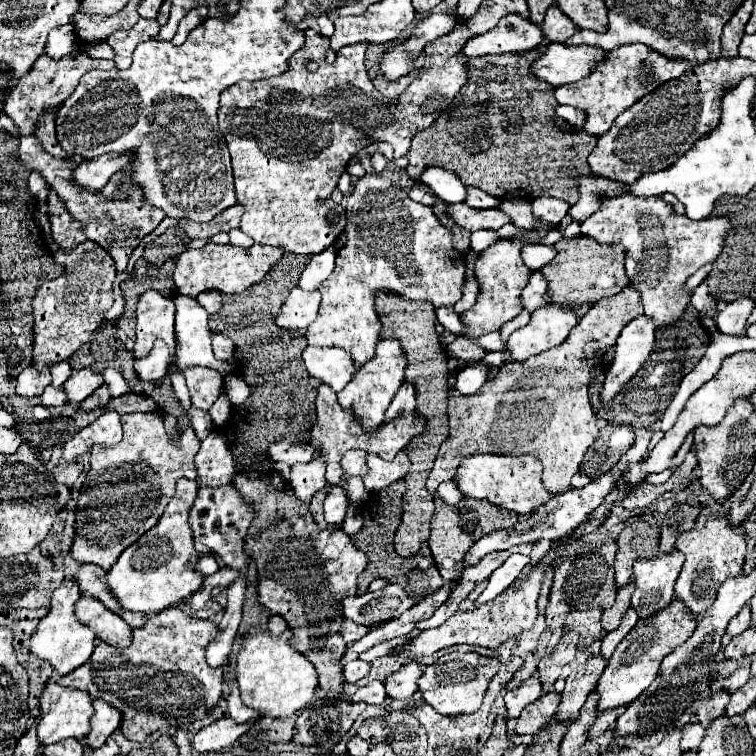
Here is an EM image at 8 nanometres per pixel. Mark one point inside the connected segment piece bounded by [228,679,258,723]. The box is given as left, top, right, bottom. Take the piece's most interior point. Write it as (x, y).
(236, 710)

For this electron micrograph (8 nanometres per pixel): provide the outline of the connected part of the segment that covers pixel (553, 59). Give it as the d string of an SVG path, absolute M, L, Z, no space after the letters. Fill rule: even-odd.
M550 43L548 51L532 65L532 71L538 79L556 87L588 77L594 63L600 63L602 59L606 59L606 51L602 47L568 47L564 43Z

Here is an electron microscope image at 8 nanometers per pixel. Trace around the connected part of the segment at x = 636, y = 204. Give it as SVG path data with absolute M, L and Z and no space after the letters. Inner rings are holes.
M632 193L604 195L600 209L581 224L582 235L598 243L626 247L626 275L630 277L630 287L642 293L644 315L648 315L656 327L668 327L682 317L690 303L690 293L684 287L686 279L702 265L716 261L728 231L728 217L692 221L676 215L672 205L662 197L636 197Z

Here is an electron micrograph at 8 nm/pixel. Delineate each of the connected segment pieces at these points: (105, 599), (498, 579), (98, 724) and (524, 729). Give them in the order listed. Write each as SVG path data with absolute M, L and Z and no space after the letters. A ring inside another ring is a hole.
M82 565L76 573L76 581L78 581L78 585L86 597L100 599L110 611L126 617L126 611L120 607L120 603L116 603L112 599L112 591L108 591L108 585L104 583L104 575L106 575L106 569L102 569L102 567Z
M512 555L502 567L498 567L498 569L494 571L494 575L492 575L490 581L488 581L488 587L486 587L484 593L476 599L478 605L496 599L504 589L508 589L508 587L514 583L514 573L516 573L516 561L518 561L518 557L526 557L526 555Z
M94 699L94 717L92 717L92 731L90 735L86 737L90 749L98 749L106 743L106 739L112 735L114 729L120 727L120 711L116 711L116 707L100 701L100 699Z
M554 691L544 693L540 699L536 699L536 703L530 703L528 707L524 707L522 715L516 719L514 733L534 735L538 729L544 727L544 723L548 723L552 719L558 705L560 705L560 695L558 693L554 693Z

